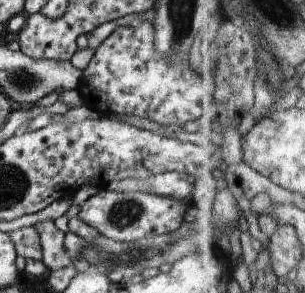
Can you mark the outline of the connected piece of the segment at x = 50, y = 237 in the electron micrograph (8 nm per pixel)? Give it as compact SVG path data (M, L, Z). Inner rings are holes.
M51 219L33 225L40 236L42 244L42 262L51 271L68 267L72 264L71 257L64 247L65 233L55 226Z

